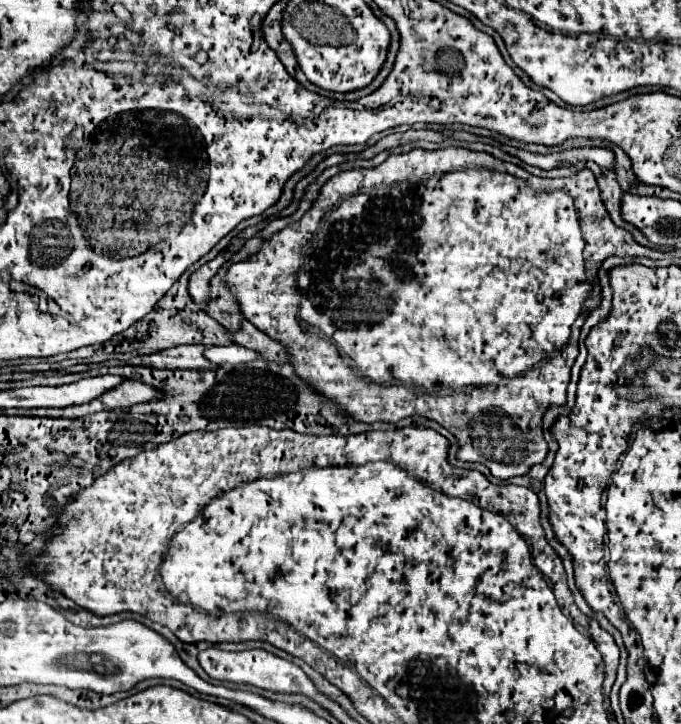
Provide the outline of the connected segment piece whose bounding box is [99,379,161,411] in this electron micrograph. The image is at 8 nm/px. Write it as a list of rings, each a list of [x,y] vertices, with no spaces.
[[[123,381],[123,385],[117,385],[115,389],[111,389],[111,393],[103,393],[103,397],[99,397],[103,409],[111,411],[117,407],[131,407],[137,403],[147,403],[153,399],[159,399],[161,391],[157,391],[151,385],[145,385],[141,381]]]

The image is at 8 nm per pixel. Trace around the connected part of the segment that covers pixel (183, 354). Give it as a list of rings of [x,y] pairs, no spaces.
[[[179,345],[147,355],[145,365],[153,369],[209,369],[213,363],[203,357],[203,351],[203,345]]]

